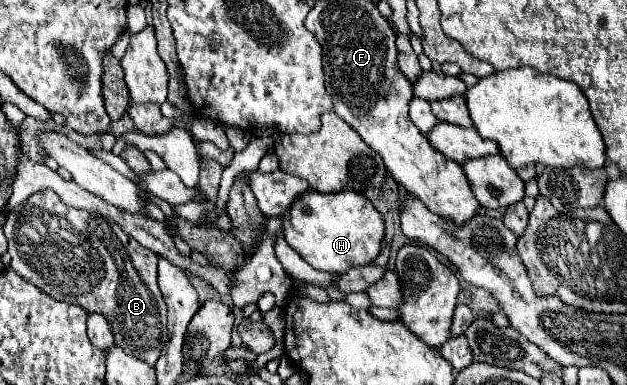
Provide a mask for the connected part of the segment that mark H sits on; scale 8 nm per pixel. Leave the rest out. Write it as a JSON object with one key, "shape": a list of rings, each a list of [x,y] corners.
{"shape":[[[309,191],[299,197],[291,209],[289,219],[283,221],[285,241],[315,269],[329,273],[343,273],[363,263],[375,263],[385,235],[383,215],[371,201],[357,191],[317,193]]]}

